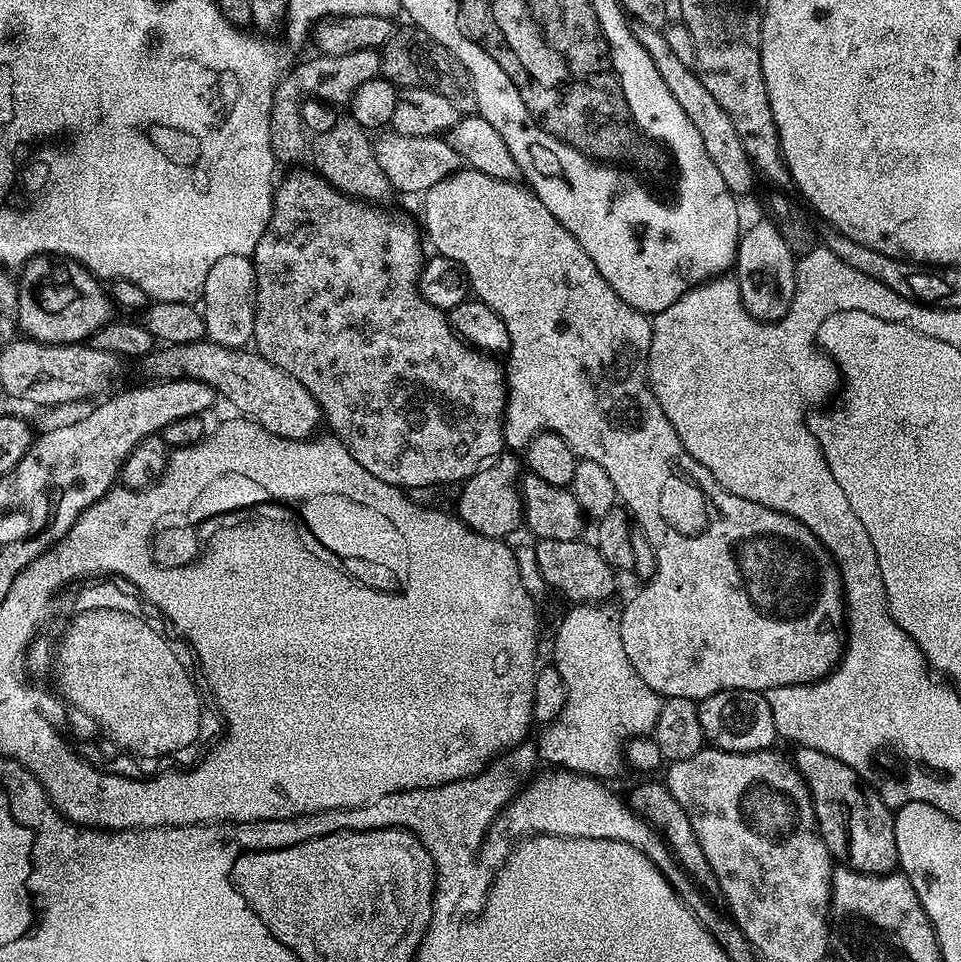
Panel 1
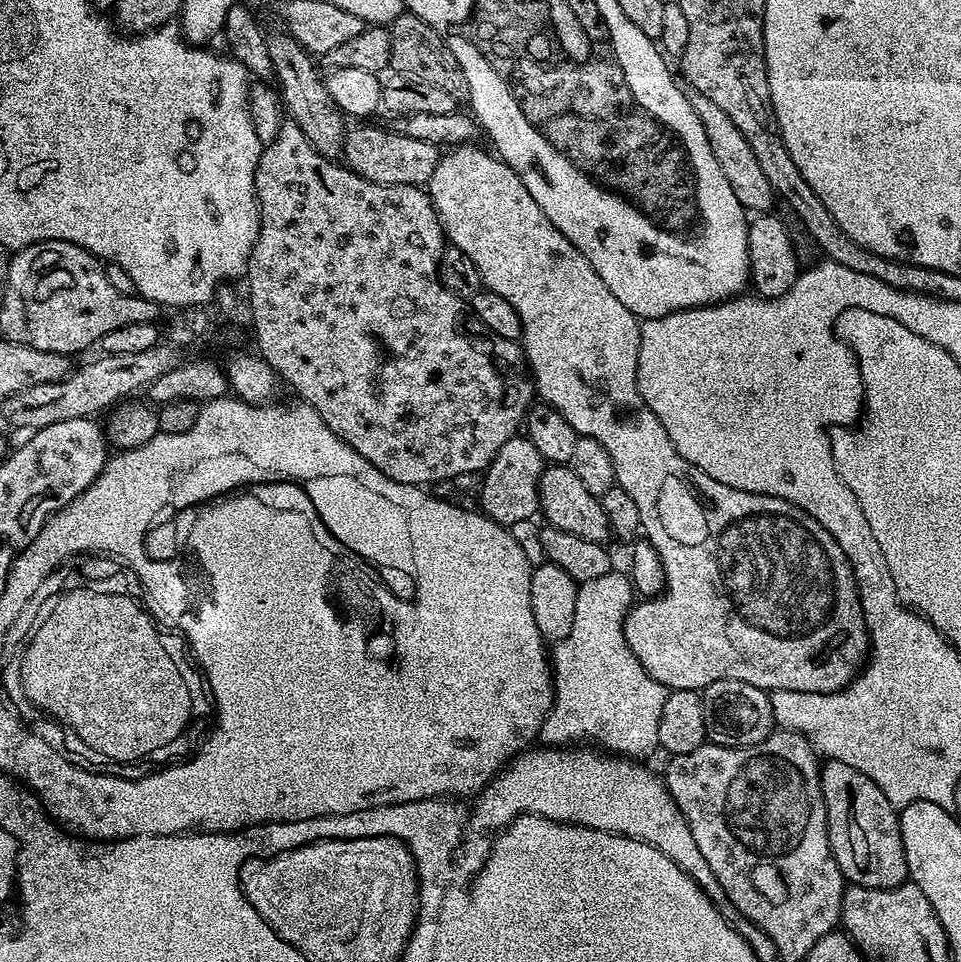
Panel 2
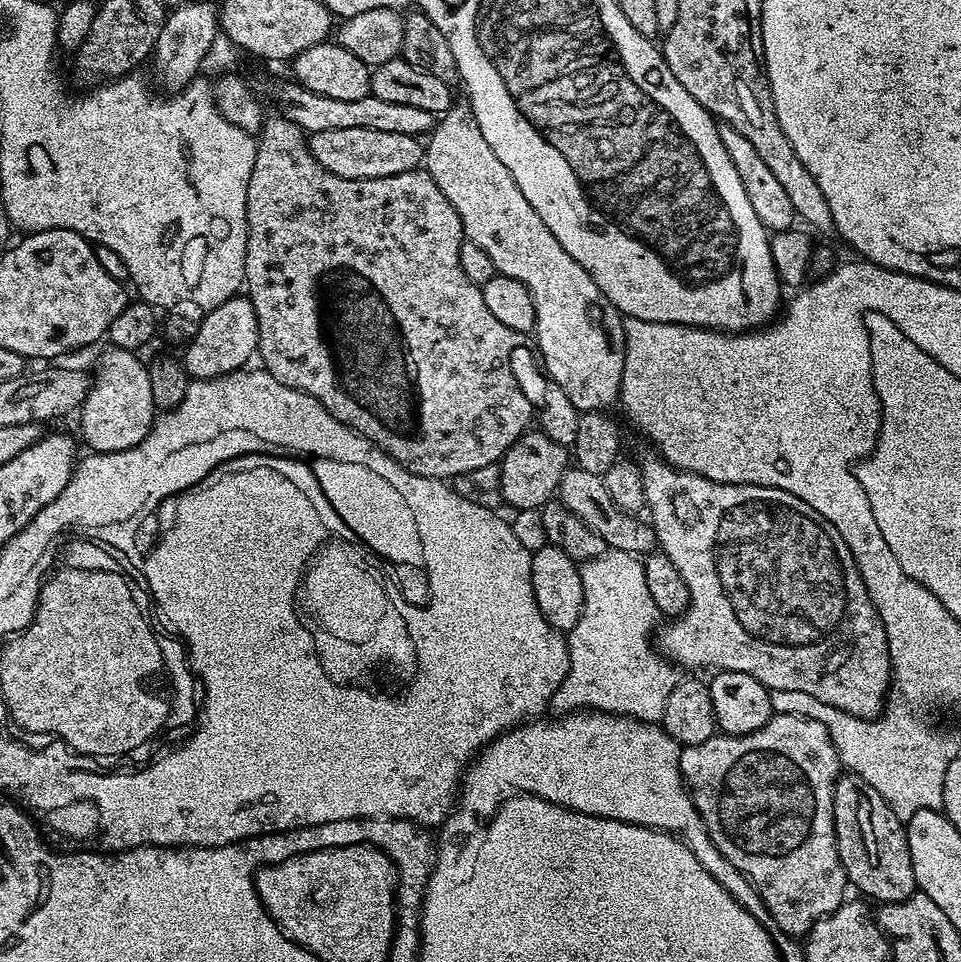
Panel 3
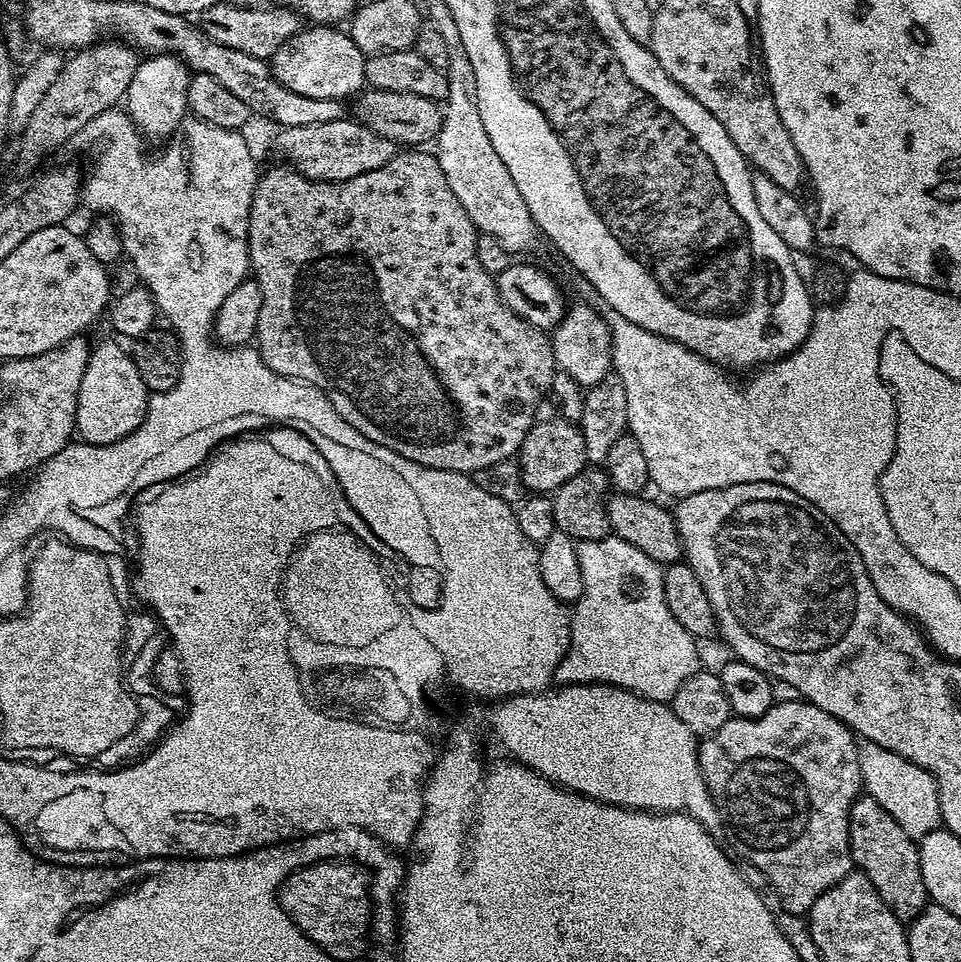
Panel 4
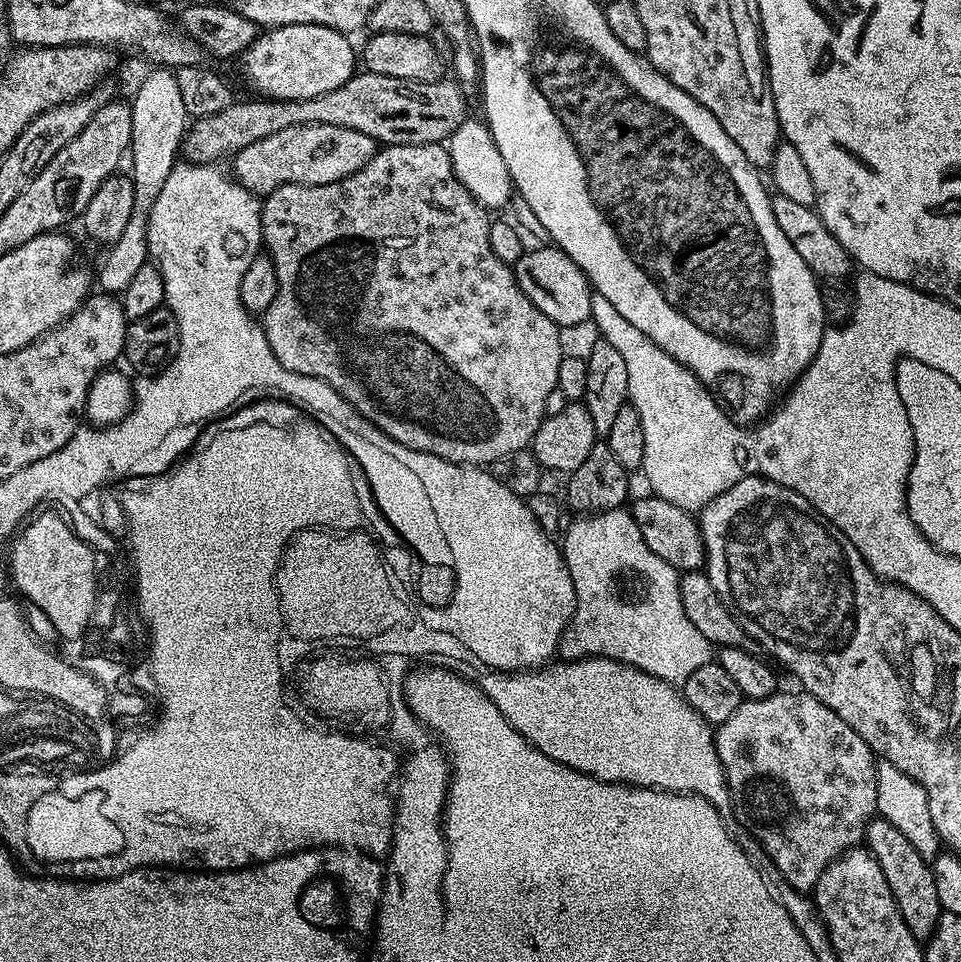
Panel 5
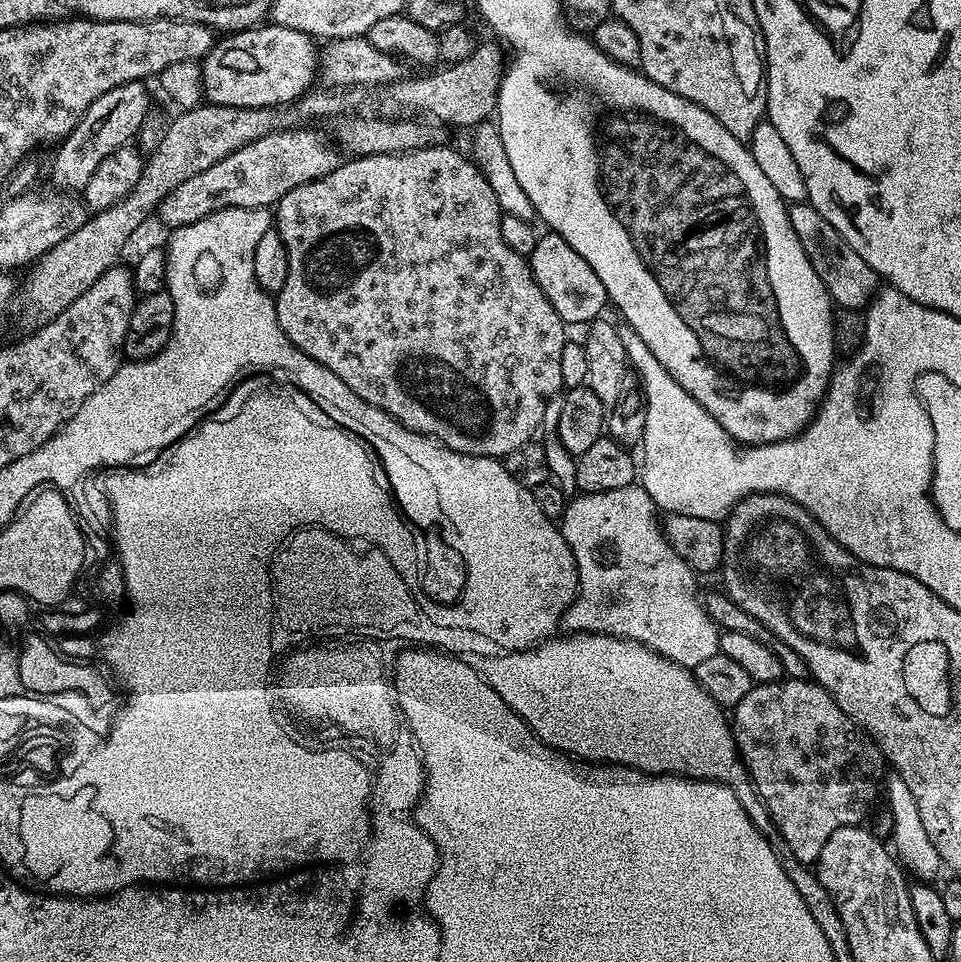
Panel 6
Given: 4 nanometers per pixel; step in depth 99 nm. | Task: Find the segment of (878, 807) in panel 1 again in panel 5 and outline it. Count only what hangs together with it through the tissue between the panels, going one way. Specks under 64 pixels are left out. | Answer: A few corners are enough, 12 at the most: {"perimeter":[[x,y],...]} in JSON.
{"perimeter":[[873,818],[863,843],[911,934],[926,942],[943,911],[931,863]]}

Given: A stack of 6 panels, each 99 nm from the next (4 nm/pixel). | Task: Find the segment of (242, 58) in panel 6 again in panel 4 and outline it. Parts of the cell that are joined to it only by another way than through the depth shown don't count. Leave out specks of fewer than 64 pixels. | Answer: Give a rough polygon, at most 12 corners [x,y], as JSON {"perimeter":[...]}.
{"perimeter":[[308,26],[271,57],[294,94],[347,101],[365,87],[347,31]]}

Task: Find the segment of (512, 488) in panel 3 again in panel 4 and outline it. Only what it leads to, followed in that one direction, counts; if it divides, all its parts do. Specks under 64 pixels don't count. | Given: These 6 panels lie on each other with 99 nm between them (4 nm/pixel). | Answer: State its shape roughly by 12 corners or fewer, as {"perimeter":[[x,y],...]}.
{"perimeter":[[579,423],[533,424],[518,453],[522,482],[551,494],[588,464]]}

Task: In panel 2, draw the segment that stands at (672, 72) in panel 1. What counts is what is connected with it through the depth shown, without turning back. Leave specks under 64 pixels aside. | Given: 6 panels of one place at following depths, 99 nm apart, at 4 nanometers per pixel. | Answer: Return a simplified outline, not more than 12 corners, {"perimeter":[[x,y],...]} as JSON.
{"perimeter":[[706,94],[688,101],[710,138],[710,150],[752,214],[774,201],[750,142]]}

